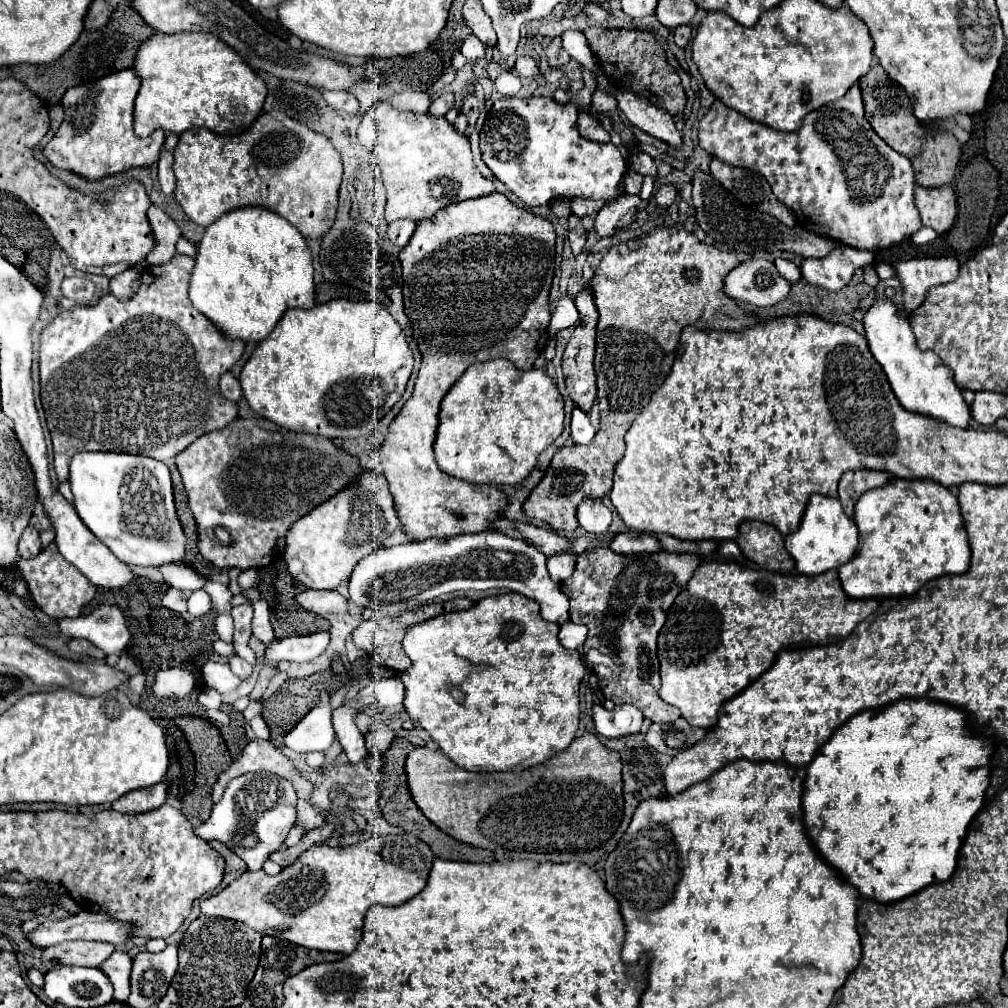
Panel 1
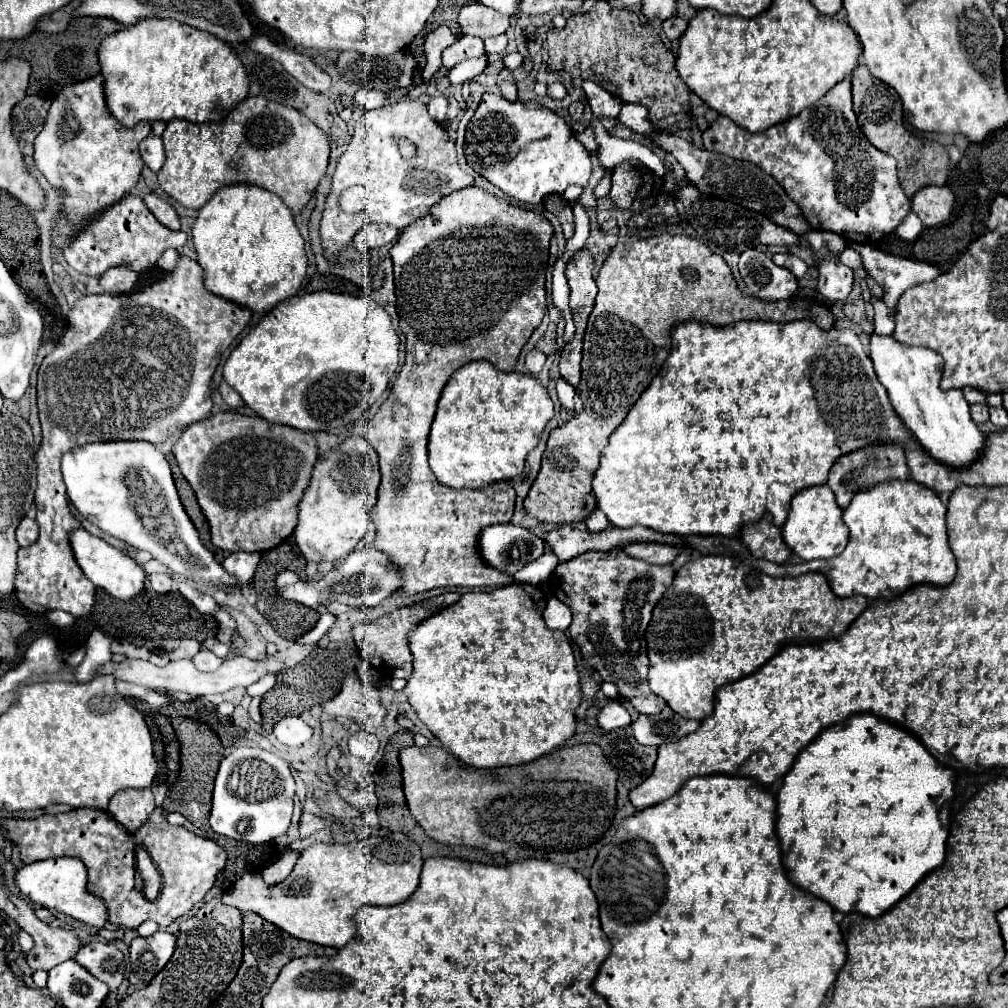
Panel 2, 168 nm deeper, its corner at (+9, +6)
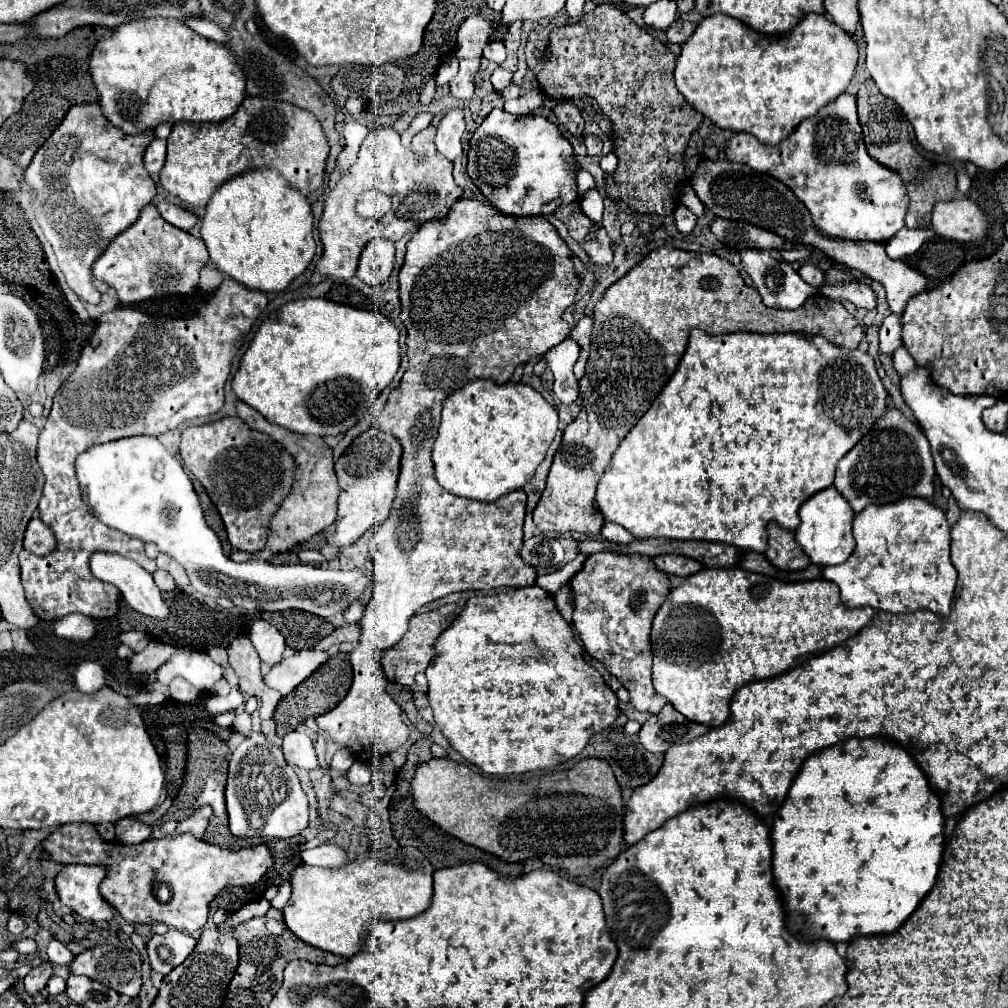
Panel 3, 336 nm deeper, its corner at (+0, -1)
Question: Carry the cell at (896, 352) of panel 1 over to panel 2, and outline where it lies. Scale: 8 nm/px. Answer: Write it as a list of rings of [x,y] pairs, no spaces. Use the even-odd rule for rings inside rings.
[[[871,334],[869,340],[871,352],[869,358],[875,364],[875,372],[879,382],[885,386],[891,406],[905,422],[905,426],[913,432],[927,452],[939,462],[963,468],[979,456],[983,448],[985,434],[977,428],[977,424],[969,416],[969,404],[963,398],[961,390],[941,390],[941,374],[943,374],[943,356],[929,348],[905,346],[899,344],[893,336]]]

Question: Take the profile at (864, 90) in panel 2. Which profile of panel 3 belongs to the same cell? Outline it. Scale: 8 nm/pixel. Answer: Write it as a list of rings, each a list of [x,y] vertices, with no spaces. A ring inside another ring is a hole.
[[[866,81],[860,85],[856,99],[858,99],[858,119],[860,119],[860,125],[864,131],[864,143],[866,143],[868,155],[872,159],[876,159],[880,165],[896,171],[908,189],[910,207],[908,207],[908,213],[904,219],[906,227],[908,229],[930,227],[934,205],[938,201],[954,199],[954,193],[956,193],[954,167],[948,163],[938,163],[938,167],[936,167],[932,161],[926,161],[920,153],[916,153],[916,149],[912,147],[912,143],[908,139],[908,129],[902,119],[900,107],[892,99],[886,99],[872,81]]]

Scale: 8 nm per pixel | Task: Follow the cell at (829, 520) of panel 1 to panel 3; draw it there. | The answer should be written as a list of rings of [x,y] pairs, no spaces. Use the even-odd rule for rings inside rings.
[[[826,487],[816,495],[812,495],[800,507],[800,525],[796,529],[796,541],[802,545],[802,549],[812,559],[812,563],[824,567],[840,565],[852,555],[856,547],[856,541],[852,537],[852,519],[854,519],[854,511],[848,505],[848,501],[834,487]]]

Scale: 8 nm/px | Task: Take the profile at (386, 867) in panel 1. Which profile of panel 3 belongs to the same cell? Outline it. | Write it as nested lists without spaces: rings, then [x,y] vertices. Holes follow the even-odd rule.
[[[416,847],[394,851],[394,859],[358,857],[340,869],[298,865],[292,873],[292,897],[284,907],[288,929],[312,947],[352,957],[369,935],[371,921],[398,921],[424,913],[432,901],[432,865]]]

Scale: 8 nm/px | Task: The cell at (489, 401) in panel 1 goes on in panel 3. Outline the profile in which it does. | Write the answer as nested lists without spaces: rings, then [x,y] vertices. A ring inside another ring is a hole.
[[[488,379],[466,383],[444,401],[442,423],[432,447],[436,481],[452,495],[496,501],[534,477],[556,431],[558,411],[530,385],[498,385]]]

